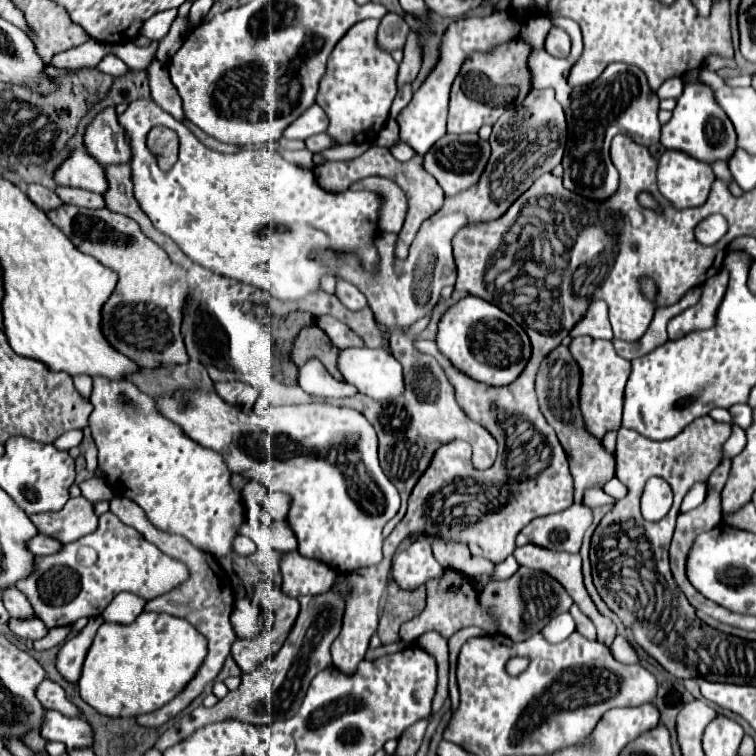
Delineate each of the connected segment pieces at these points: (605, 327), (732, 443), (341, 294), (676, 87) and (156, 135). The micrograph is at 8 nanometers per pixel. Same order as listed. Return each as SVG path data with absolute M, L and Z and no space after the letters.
M593 300L593 304L589 304L585 316L575 324L575 328L569 332L569 336L571 338L591 336L591 338L613 340L611 324L607 318L607 304L601 300Z
M732 426L732 433L729 439L723 444L721 452L723 452L723 458L733 458L737 456L747 443L745 430L740 429L739 426Z
M337 280L335 284L335 296L349 308L349 310L359 310L359 308L365 308L367 306L367 300L365 296L349 282L345 280Z
M669 78L667 82L664 82L660 88L656 91L659 99L667 98L679 98L683 92L683 80L681 78Z
M157 126L147 134L147 146L155 156L159 156L159 164L163 170L169 170L177 160L177 134L169 128Z

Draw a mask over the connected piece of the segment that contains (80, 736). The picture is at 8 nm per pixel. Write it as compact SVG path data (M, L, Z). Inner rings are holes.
M45 710L41 736L63 742L67 748L89 748L93 742L93 732L83 718L69 718L57 710Z

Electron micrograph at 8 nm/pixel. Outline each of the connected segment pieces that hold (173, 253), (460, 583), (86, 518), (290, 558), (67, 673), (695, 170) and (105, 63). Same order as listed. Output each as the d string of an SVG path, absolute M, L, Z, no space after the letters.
M109 164L109 166L105 166L105 176L107 176L107 184L109 184L107 192L103 192L105 206L117 214L137 220L137 224L141 226L145 236L149 236L155 244L165 248L165 252L169 254L169 258L175 264L183 266L185 270L189 270L189 264L195 266L191 260L187 260L187 256L181 252L181 248L177 248L177 244L173 244L173 240L169 240L169 236L157 232L157 228L153 228L153 224L149 222L145 212L141 212L137 200L133 198L131 166L129 164Z
M446 568L441 580L431 580L427 586L427 610L421 612L419 618L413 618L411 622L403 624L401 628L401 640L403 642L415 642L425 632L439 632L443 638L451 638L455 632L467 626L481 626L489 634L495 632L493 618L481 610L479 606L479 594L467 575L455 569Z
M83 496L69 498L67 504L57 512L43 512L29 516L39 534L51 536L61 544L75 542L97 528L97 516L93 506Z
M287 552L279 558L279 568L283 576L283 592L287 596L301 596L301 594L321 594L327 592L337 576L333 568L325 562L311 560L301 556L299 552Z
M97 616L97 618L91 618L89 624L77 634L73 636L71 640L67 640L59 654L57 654L57 670L59 674L71 682L71 684L77 684L77 680L81 678L81 668L83 668L83 660L85 660L85 654L93 642L93 636L97 632L97 628L103 624L103 618Z
M665 150L659 158L659 192L677 208L701 206L711 190L715 175L711 167L685 152Z
M107 54L99 64L97 64L97 70L101 68L101 72L107 72L107 74L111 74L111 76L123 76L123 74L127 74L127 64L119 58L119 56L115 56L115 54Z

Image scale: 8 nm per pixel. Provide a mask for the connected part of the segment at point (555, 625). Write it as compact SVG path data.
M561 614L557 618L553 618L545 628L543 628L543 636L547 642L551 644L557 644L557 642L563 642L567 636L571 636L575 632L575 622L571 618L571 614Z

